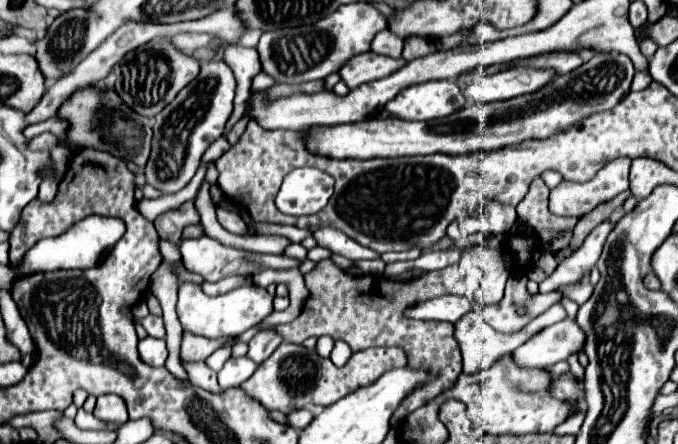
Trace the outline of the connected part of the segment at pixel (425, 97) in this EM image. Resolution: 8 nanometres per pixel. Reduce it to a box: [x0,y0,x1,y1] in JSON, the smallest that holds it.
[386,80,464,120]

